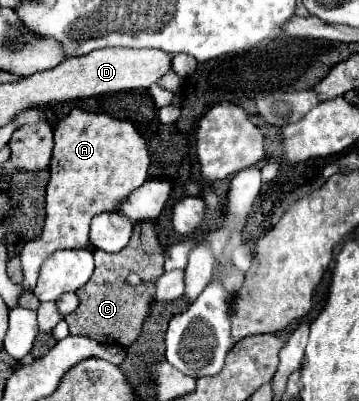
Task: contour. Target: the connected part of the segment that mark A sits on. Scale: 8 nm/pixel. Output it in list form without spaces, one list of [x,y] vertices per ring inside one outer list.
[[[72,109],[54,127],[54,153],[50,161],[50,181],[46,187],[46,221],[42,235],[26,243],[20,253],[24,267],[24,291],[36,287],[42,263],[60,249],[80,249],[88,245],[88,225],[102,211],[116,211],[116,205],[134,193],[146,179],[150,153],[144,137],[130,121],[120,121],[104,113]]]

